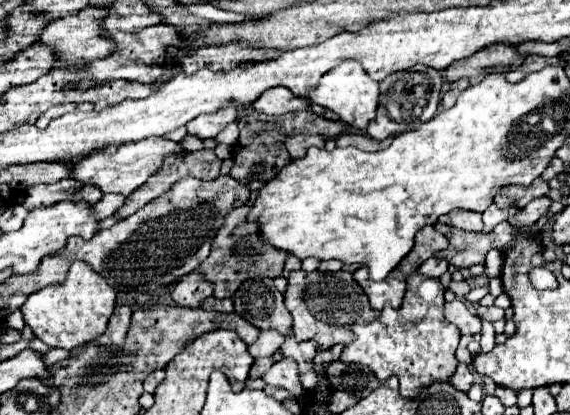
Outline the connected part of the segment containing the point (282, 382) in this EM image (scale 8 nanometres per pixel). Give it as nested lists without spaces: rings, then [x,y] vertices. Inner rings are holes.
[[[281,359],[271,365],[271,369],[263,375],[263,381],[273,387],[287,389],[295,399],[303,395],[303,387],[297,375],[297,365],[293,359]]]

